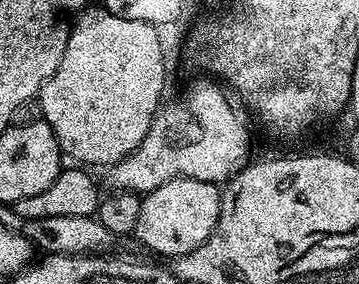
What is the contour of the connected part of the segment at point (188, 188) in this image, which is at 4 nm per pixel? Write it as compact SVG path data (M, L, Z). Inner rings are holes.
M180 177L164 182L156 190L142 196L140 219L132 233L146 248L159 252L165 258L183 256L196 250L212 234L218 221L222 193L219 185L202 182L196 178Z

